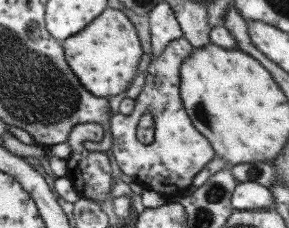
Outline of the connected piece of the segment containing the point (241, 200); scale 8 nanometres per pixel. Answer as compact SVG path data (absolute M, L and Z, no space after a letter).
M240 182L235 186L230 204L234 210L259 210L273 208L271 192L254 182Z

